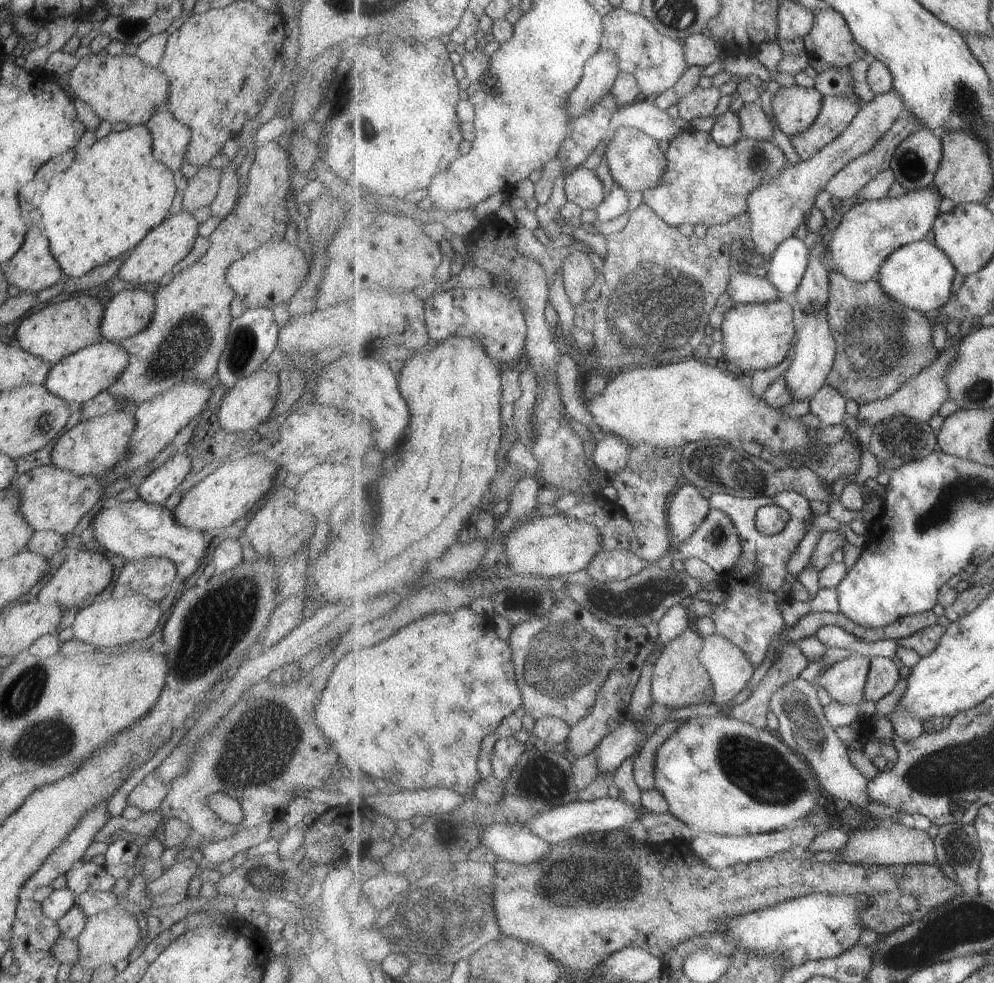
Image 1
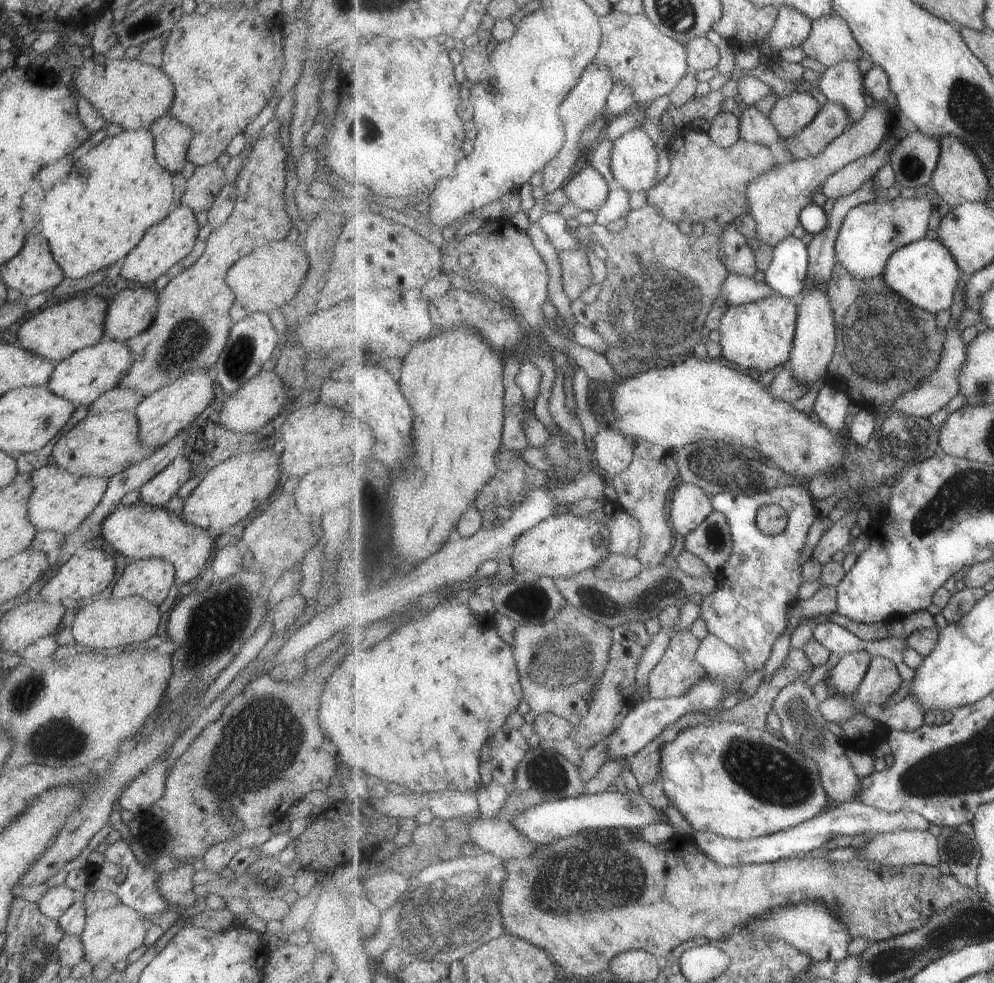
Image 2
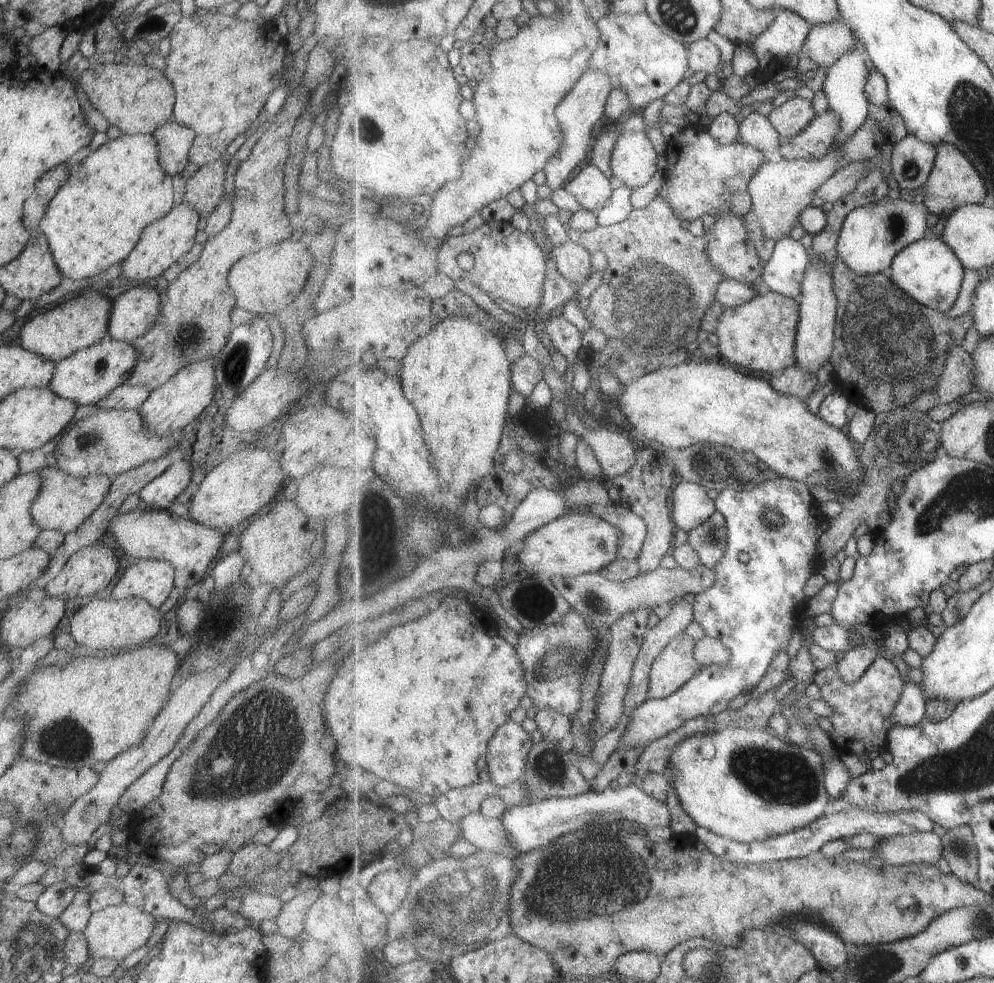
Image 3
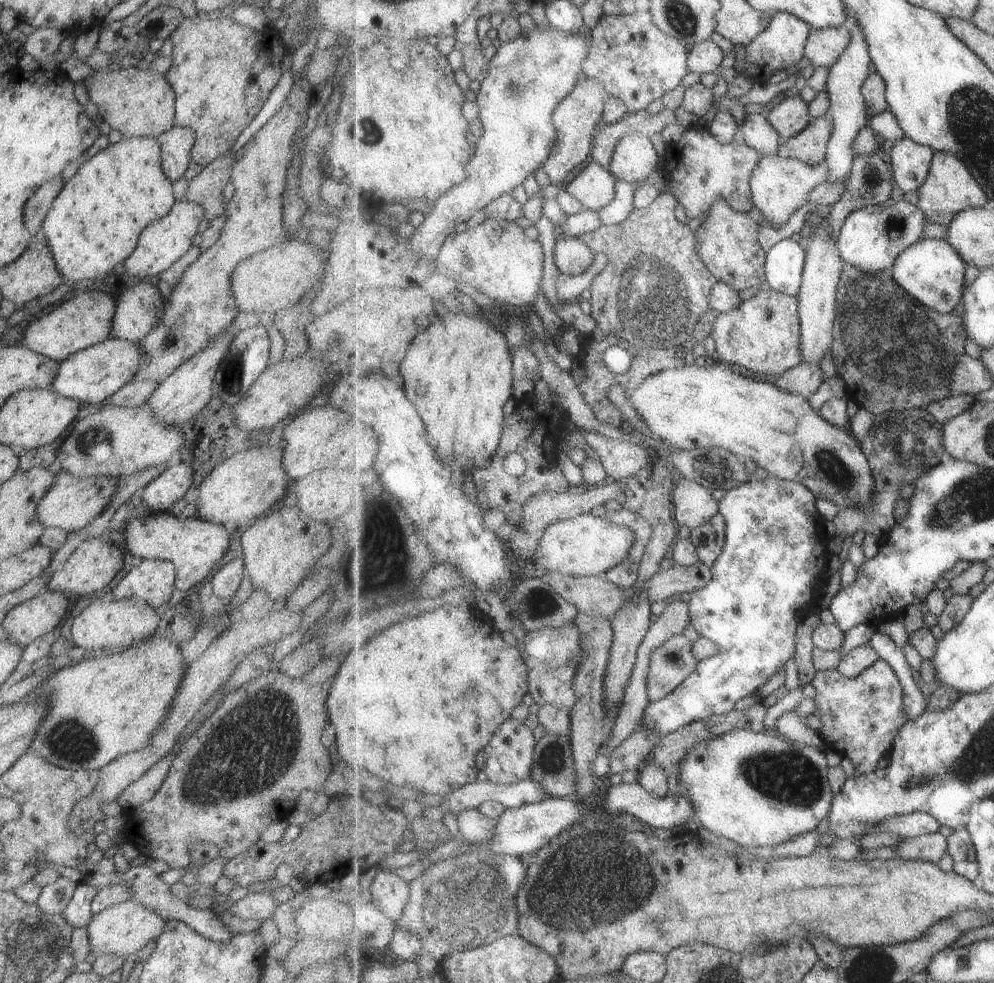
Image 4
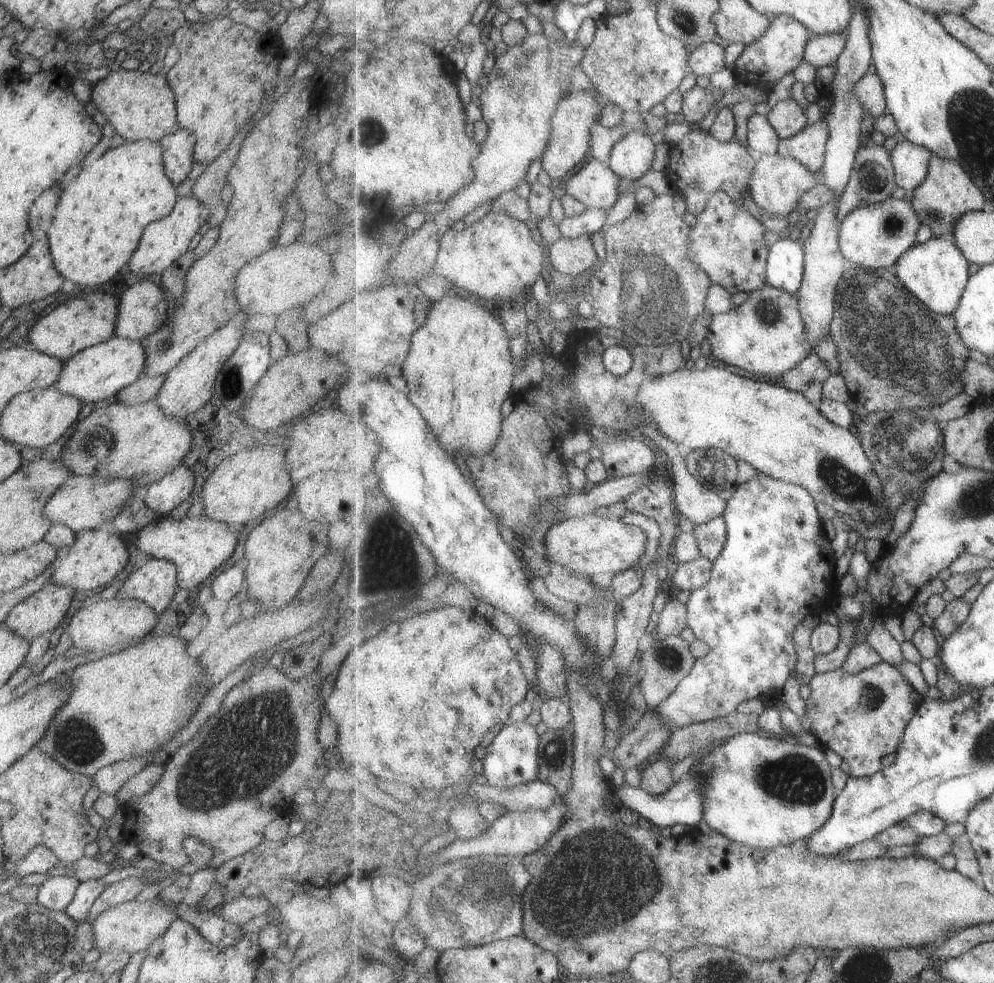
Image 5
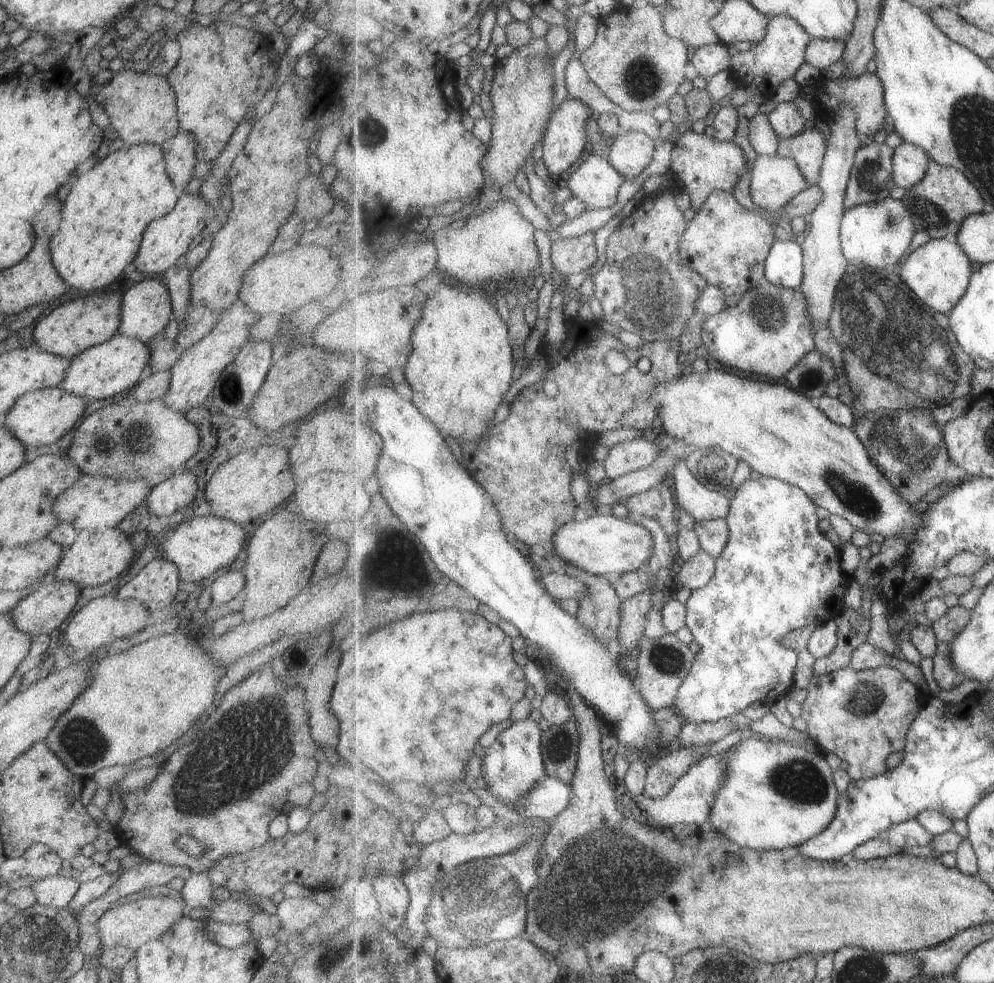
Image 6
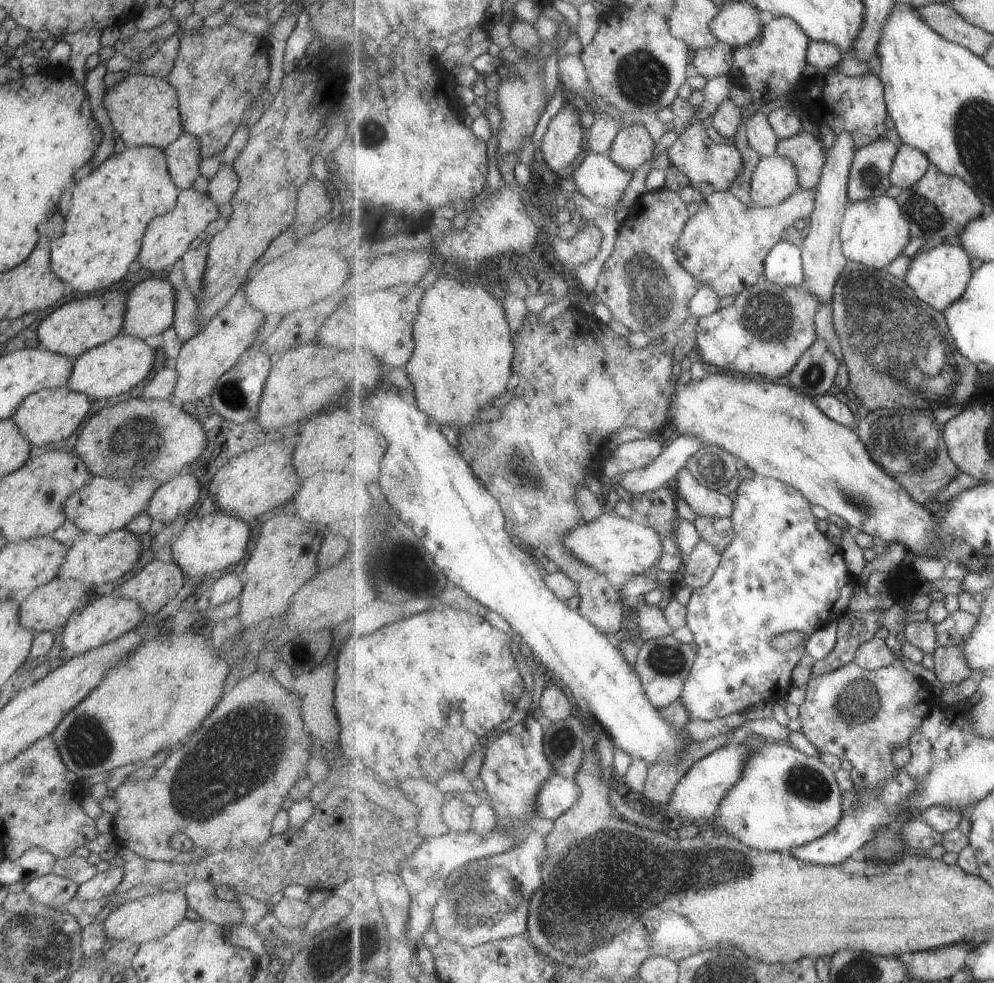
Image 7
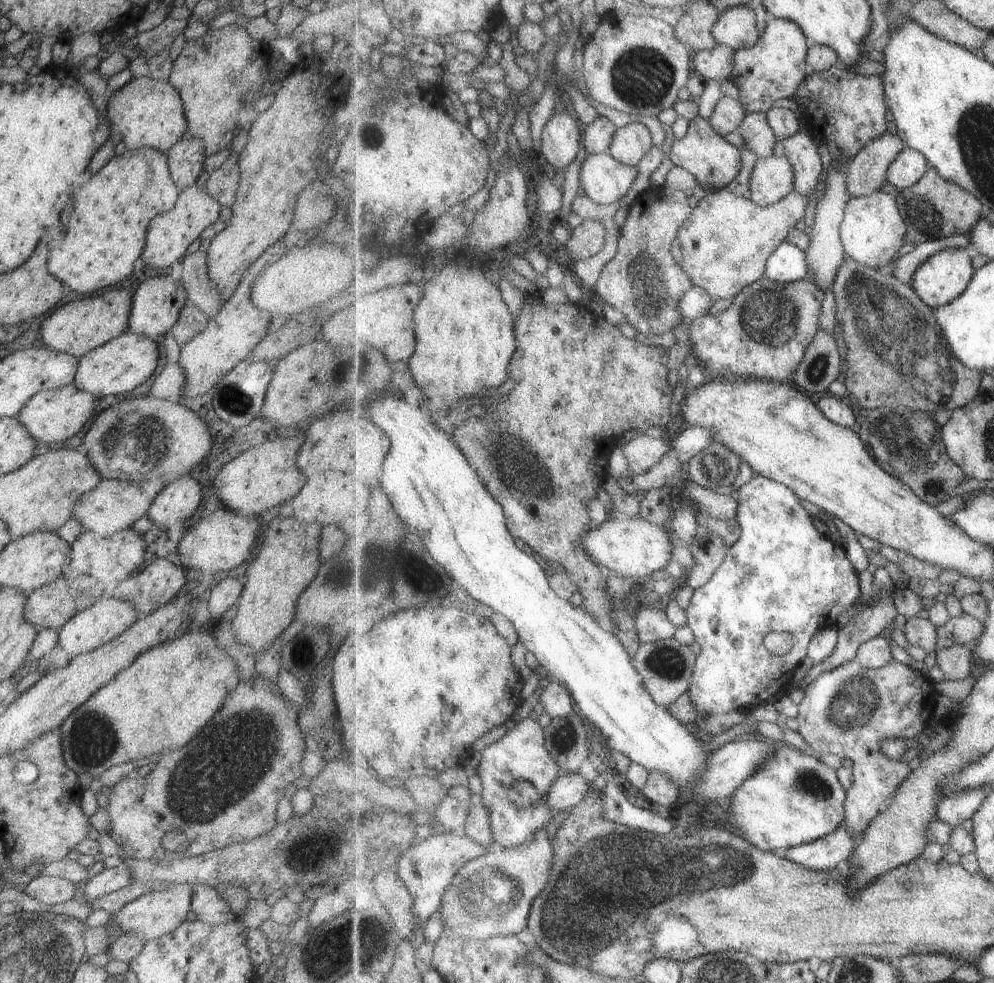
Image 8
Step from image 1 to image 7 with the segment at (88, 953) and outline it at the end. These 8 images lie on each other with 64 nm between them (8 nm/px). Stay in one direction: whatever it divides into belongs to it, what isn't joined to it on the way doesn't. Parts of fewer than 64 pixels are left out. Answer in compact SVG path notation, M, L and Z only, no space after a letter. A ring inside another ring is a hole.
M180 886L180 889L175 892L158 891L156 893L154 891L144 898L120 904L112 909L102 922L102 926L106 931L106 940L112 943L128 940L128 942L141 945L168 934L172 928L180 924L182 919L186 918L186 910L188 910L188 898L184 894L184 887Z

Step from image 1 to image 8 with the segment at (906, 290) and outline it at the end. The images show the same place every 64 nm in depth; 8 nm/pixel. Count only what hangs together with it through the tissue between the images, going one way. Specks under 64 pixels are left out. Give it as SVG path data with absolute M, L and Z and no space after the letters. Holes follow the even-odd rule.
M946 248L932 255L932 258L928 258L926 263L916 270L916 280L913 284L922 300L927 301L935 309L942 308L960 298L968 290L972 279L977 274L973 254L971 249Z

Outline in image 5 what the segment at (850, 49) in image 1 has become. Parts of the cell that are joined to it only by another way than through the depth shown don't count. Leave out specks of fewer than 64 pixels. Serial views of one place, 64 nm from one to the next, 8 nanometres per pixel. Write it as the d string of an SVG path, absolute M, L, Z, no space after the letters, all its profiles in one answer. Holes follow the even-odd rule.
M847 30L834 34L815 34L805 52L806 59L816 68L836 67L849 41Z

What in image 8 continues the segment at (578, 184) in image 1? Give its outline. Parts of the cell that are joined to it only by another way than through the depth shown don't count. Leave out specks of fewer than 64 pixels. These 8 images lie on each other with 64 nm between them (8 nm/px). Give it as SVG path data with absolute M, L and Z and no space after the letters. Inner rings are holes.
M609 151L590 153L582 164L580 180L589 199L600 204L614 204L628 196L638 174L638 166L616 160Z

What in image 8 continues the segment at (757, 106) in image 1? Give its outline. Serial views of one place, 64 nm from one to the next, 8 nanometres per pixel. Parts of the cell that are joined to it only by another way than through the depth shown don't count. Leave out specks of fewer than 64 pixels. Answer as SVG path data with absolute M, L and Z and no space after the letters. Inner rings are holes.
M764 112L749 114L741 129L741 134L747 146L758 157L776 155L779 136L770 124L769 115Z

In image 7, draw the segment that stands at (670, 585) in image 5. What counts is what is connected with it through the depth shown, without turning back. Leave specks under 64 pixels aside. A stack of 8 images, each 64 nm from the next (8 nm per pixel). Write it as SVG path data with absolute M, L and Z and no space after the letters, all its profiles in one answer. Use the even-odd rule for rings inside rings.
M702 537L702 542L698 544L698 548L692 552L686 562L685 582L694 589L708 586L722 564L722 554L723 552L720 552L714 544L710 544Z

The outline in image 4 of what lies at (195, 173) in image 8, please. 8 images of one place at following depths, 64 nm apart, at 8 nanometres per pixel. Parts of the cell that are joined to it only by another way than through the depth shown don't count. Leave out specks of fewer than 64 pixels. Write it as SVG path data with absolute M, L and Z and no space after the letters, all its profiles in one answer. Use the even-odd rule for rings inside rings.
M172 126L168 132L158 136L161 148L162 170L170 180L184 176L191 161L191 150L195 142L195 132L188 127Z

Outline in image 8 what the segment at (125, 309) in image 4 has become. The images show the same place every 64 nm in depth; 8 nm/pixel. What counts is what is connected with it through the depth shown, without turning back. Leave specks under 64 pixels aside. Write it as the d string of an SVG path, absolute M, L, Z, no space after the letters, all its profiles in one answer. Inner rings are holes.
M167 272L148 278L138 286L132 296L132 310L128 316L127 331L151 339L160 334L170 333L172 326L176 324L176 320L180 316L180 310L182 310L186 298L187 292L184 290L182 281L174 280Z

